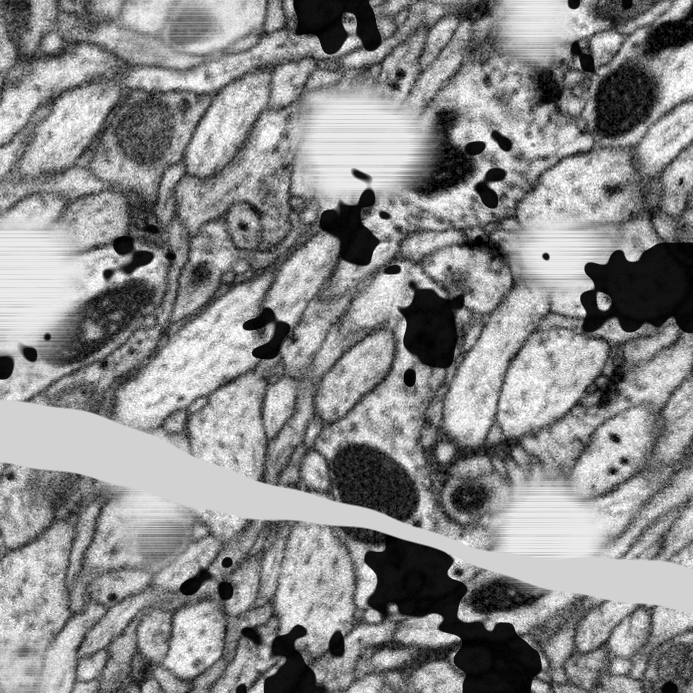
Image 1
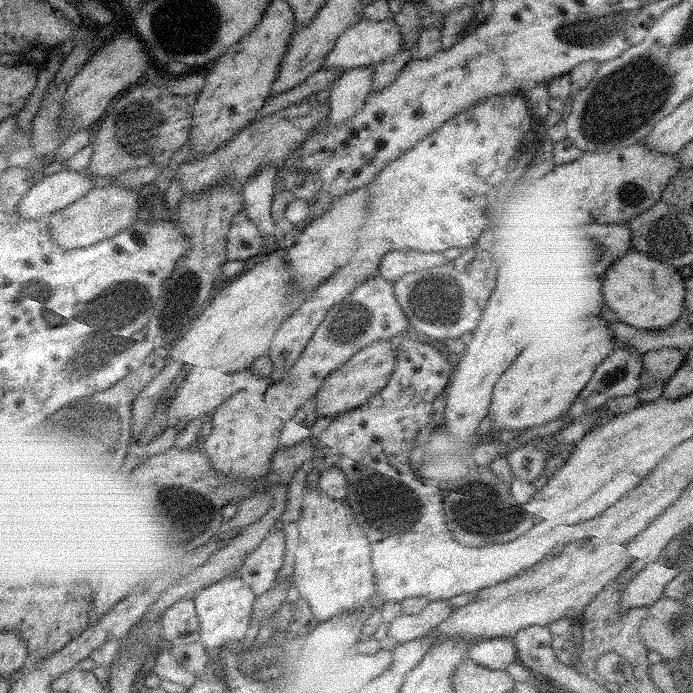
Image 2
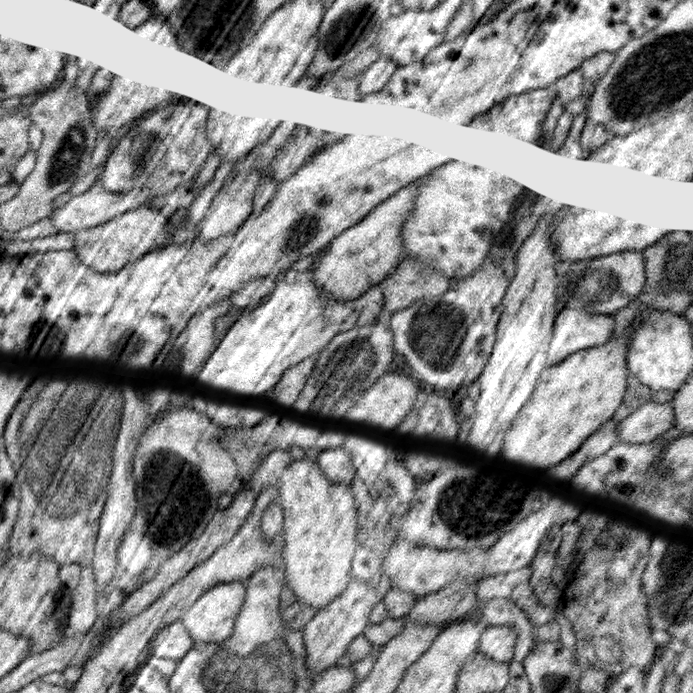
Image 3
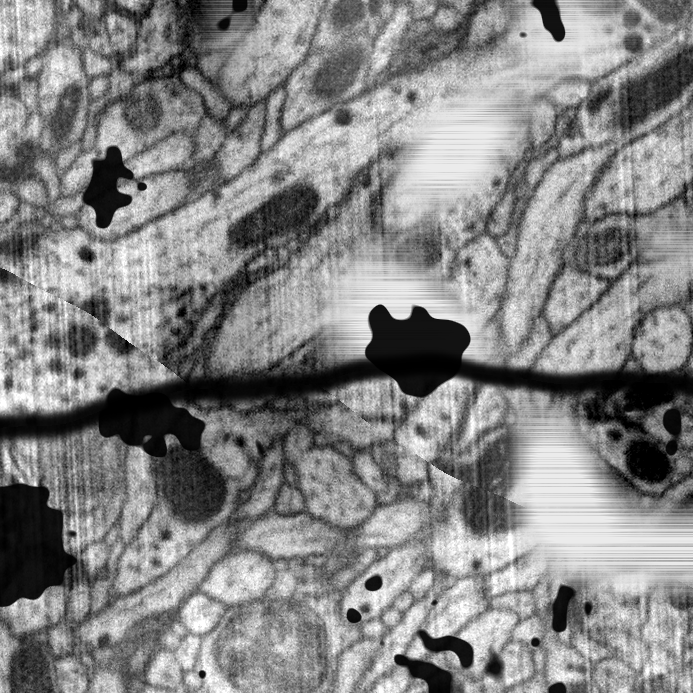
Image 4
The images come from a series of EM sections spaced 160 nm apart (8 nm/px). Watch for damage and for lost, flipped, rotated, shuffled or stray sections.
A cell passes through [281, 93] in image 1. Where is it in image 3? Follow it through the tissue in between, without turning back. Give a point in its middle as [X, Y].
[348, 25]

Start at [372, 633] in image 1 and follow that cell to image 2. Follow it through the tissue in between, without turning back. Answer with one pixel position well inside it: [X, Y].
[408, 627]

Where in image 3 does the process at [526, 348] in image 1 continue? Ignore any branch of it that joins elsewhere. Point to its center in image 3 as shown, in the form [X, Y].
[567, 404]

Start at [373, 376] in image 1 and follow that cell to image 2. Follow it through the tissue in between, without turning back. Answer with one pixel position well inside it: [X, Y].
[366, 372]

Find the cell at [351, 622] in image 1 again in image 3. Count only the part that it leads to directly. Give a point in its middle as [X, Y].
[319, 529]

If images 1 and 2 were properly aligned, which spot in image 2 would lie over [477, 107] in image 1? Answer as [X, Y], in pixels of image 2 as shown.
[459, 126]

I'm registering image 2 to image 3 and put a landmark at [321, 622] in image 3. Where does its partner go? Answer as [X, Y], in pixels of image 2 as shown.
[339, 613]

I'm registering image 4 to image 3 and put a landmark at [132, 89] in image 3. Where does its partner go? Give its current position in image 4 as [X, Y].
[124, 62]

